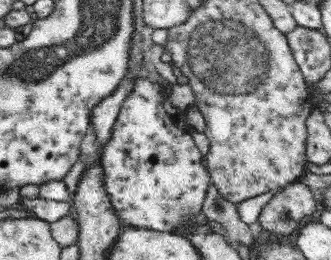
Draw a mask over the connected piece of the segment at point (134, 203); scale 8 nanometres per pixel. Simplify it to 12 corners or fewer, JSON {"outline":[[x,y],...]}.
{"outline":[[135,78],[102,146],[119,228],[174,233],[210,174],[183,110]]}

